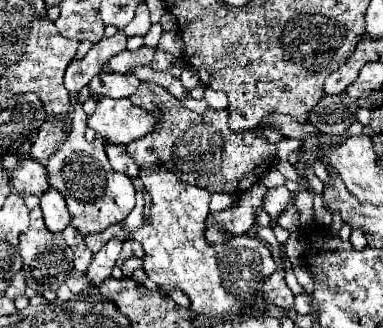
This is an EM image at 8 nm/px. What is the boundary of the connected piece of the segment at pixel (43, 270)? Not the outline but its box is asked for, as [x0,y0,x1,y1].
[18,206,72,294]

